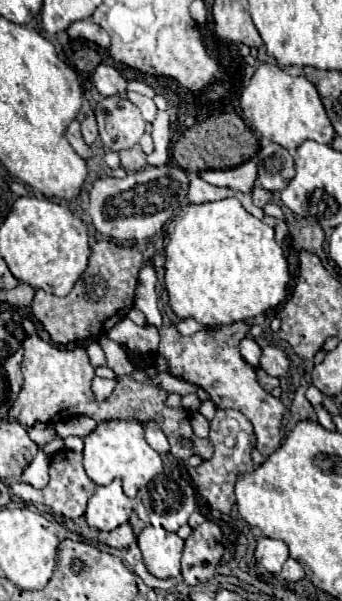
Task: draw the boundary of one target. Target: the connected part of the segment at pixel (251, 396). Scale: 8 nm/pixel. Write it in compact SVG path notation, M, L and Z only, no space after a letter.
M236 322L230 326L222 326L218 330L206 328L192 336L182 336L176 330L176 326L170 324L170 326L160 328L158 352L168 358L170 372L174 376L204 388L218 408L240 410L254 424L256 448L266 458L274 450L278 450L278 446L282 444L280 428L282 428L282 418L284 418L286 406L280 398L274 398L260 388L254 368L240 356L238 344L248 334L248 330L250 330L248 324Z

